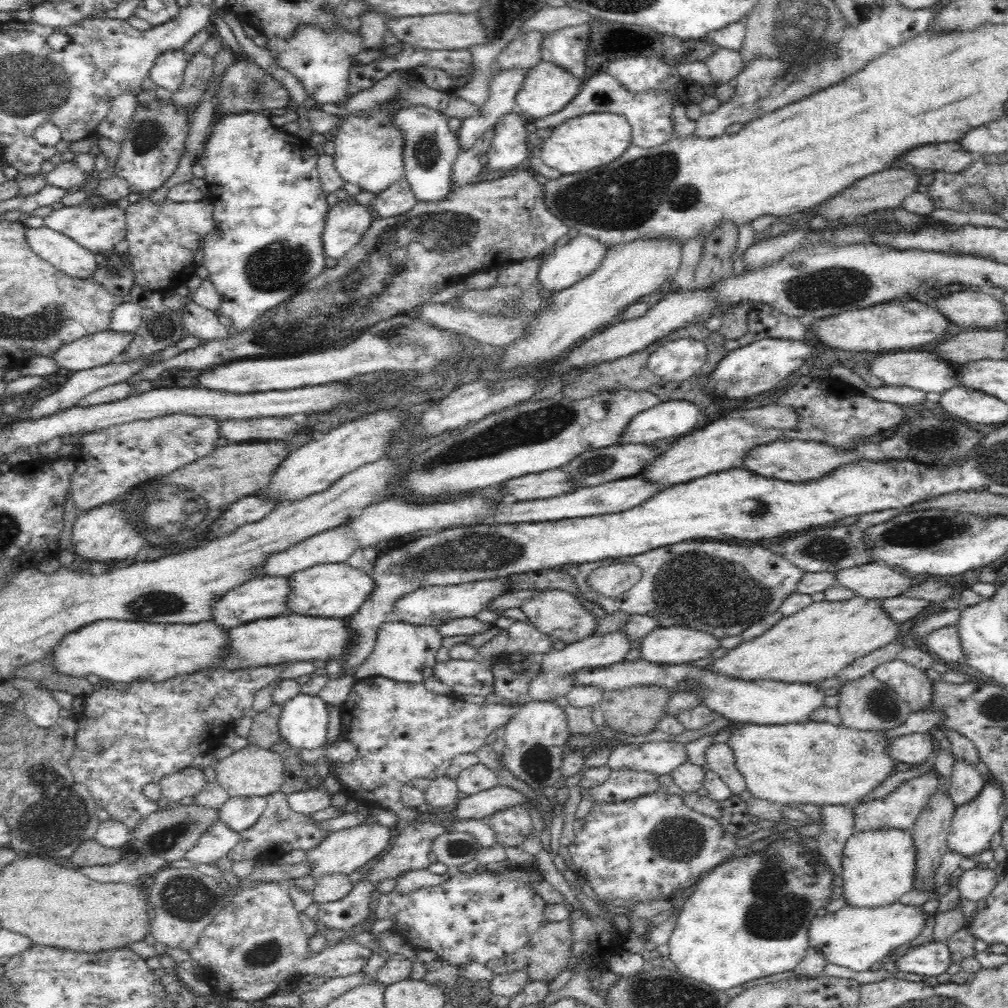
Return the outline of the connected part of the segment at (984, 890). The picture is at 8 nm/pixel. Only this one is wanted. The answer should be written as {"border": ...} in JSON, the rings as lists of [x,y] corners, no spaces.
{"border":[[[974,867],[960,872],[956,888],[961,898],[976,902],[986,898],[996,884],[994,869]]]}

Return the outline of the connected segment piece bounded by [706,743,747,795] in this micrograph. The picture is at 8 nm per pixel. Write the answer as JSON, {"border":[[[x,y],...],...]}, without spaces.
{"border":[[[712,743],[706,748],[706,768],[720,776],[732,795],[747,790],[742,774],[735,768],[735,759],[728,743]]]}

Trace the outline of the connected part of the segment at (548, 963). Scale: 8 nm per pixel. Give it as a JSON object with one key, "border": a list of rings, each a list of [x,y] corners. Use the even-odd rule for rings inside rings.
{"border":[[[569,919],[559,922],[544,920],[526,946],[504,956],[504,958],[492,958],[487,962],[486,967],[492,971],[493,975],[524,972],[530,982],[544,981],[550,984],[563,972],[567,972],[570,967],[569,958],[572,952],[572,943],[573,932]]]}

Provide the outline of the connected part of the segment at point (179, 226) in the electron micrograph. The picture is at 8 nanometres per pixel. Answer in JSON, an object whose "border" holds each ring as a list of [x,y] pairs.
{"border":[[[140,198],[126,209],[128,262],[136,275],[136,285],[154,291],[184,290],[186,283],[196,274],[194,256],[204,238],[216,229],[212,204],[208,198],[197,202],[153,204]]]}

